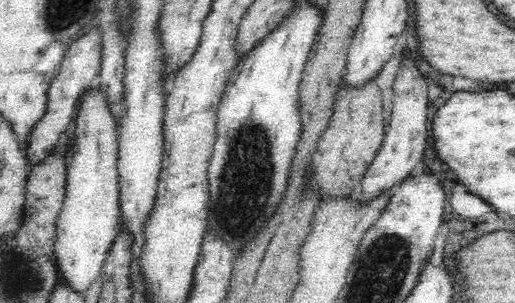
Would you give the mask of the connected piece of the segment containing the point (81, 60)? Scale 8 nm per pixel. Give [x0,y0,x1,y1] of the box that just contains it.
[25,25,102,166]

